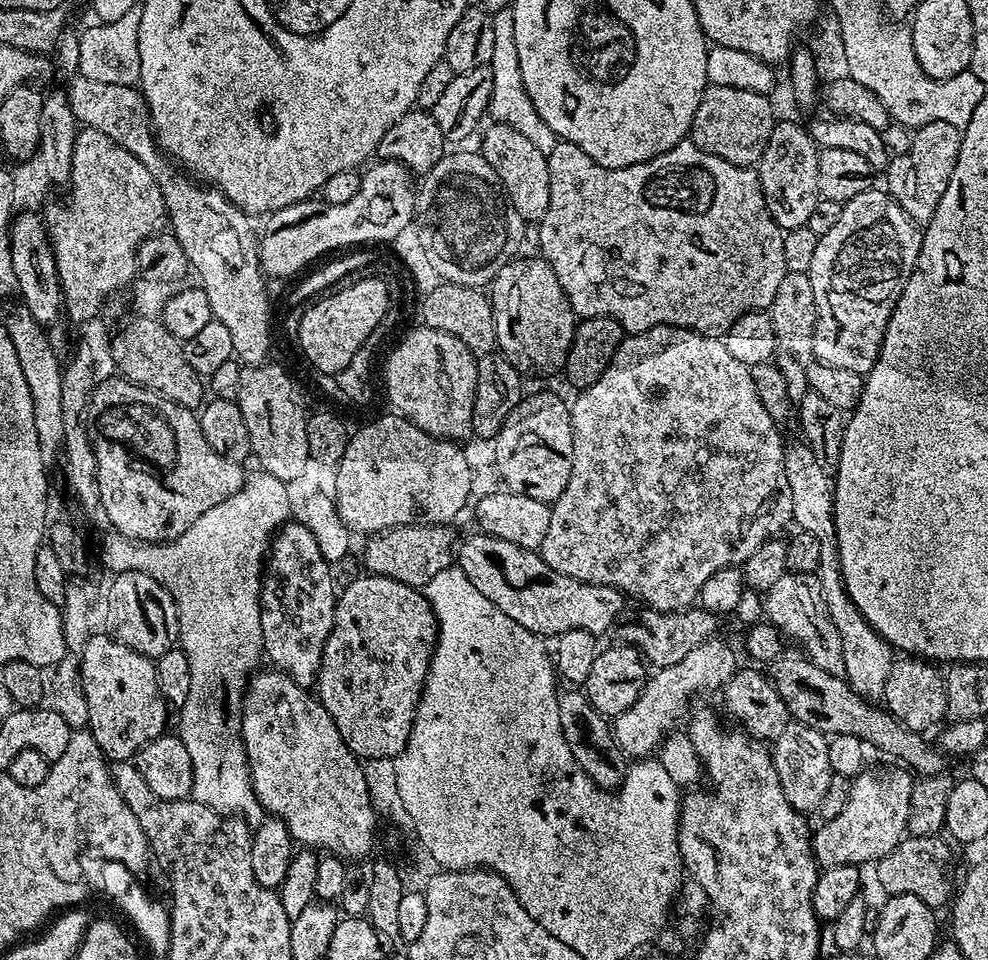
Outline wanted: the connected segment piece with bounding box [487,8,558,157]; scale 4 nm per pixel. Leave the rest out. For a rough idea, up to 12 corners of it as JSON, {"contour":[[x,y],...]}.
{"contour":[[511,8],[491,13],[487,115],[514,126],[547,156],[558,138],[542,122],[514,46]]}

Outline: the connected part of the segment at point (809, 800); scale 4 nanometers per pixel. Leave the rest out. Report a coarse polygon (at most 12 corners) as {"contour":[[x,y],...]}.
{"contour":[[789,722],[771,745],[782,794],[818,812],[833,775],[823,732]]}

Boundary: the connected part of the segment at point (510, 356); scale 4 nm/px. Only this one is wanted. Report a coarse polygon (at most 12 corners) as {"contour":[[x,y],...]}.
{"contour":[[506,262],[496,347],[521,374],[563,369],[576,333],[554,270]]}

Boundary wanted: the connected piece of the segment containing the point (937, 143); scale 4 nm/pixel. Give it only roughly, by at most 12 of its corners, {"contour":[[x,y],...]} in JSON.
{"contour":[[930,122],[886,169],[889,196],[923,226],[934,218],[962,129]]}

